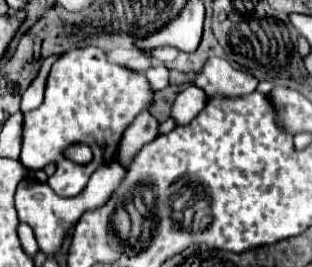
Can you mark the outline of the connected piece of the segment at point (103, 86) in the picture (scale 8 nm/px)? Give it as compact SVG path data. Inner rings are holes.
M73 49L53 63L43 105L25 115L19 161L33 171L55 163L57 171L49 177L49 187L61 197L75 197L85 189L97 167L115 161L125 129L141 111L151 109L153 97L155 91L143 73L111 63L103 49ZM75 143L87 143L91 147L93 161L89 165L77 165L65 157L65 149Z

